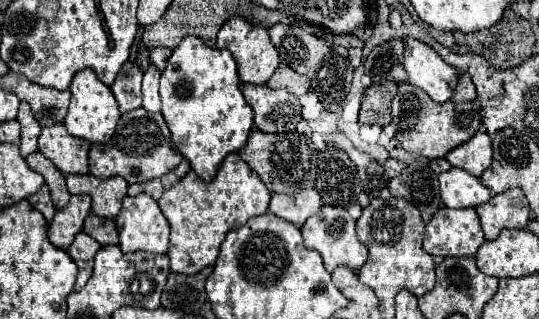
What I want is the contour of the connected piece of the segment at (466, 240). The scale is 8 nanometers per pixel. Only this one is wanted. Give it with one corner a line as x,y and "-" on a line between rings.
442,207
426,225
424,251
440,257
474,255
484,243
484,233
478,215
472,207
450,209

